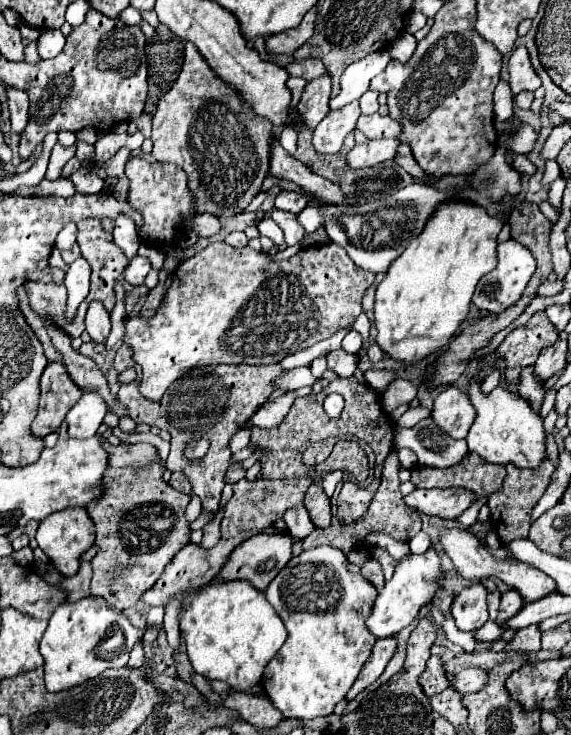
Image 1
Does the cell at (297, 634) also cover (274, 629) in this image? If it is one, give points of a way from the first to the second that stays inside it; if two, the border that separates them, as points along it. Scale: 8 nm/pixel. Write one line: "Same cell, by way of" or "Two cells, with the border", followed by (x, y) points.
Two cells, with the border (265, 668), (272, 660), (272, 657), (276, 655), (278, 649), (286, 642), (288, 632), (276, 610), (268, 603), (264, 592)

